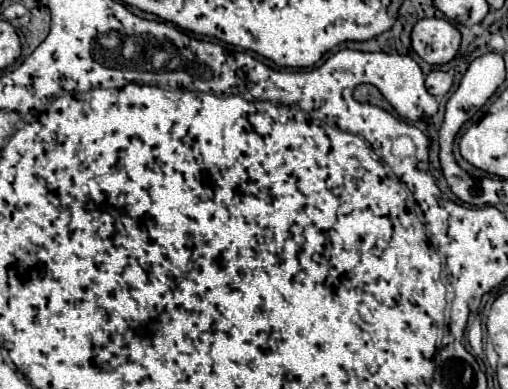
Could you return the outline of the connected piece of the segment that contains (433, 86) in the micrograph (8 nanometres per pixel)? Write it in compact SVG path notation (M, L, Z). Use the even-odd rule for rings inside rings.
M432 70L426 76L426 90L432 96L444 96L452 86L452 74L450 72L442 72L442 70Z

